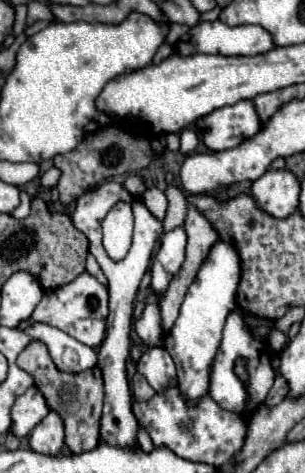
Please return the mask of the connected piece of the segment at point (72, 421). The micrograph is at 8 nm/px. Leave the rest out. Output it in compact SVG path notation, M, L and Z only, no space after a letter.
M34 340L19 354L17 364L27 370L33 378L39 390L43 392L47 406L51 410L57 410L61 418L65 420L65 444L71 452L85 452L97 446L99 434L101 434L101 408L103 408L103 374L99 366L93 366L89 370L77 372L77 374L65 374L55 368L53 360L49 358L46 346L39 340Z

